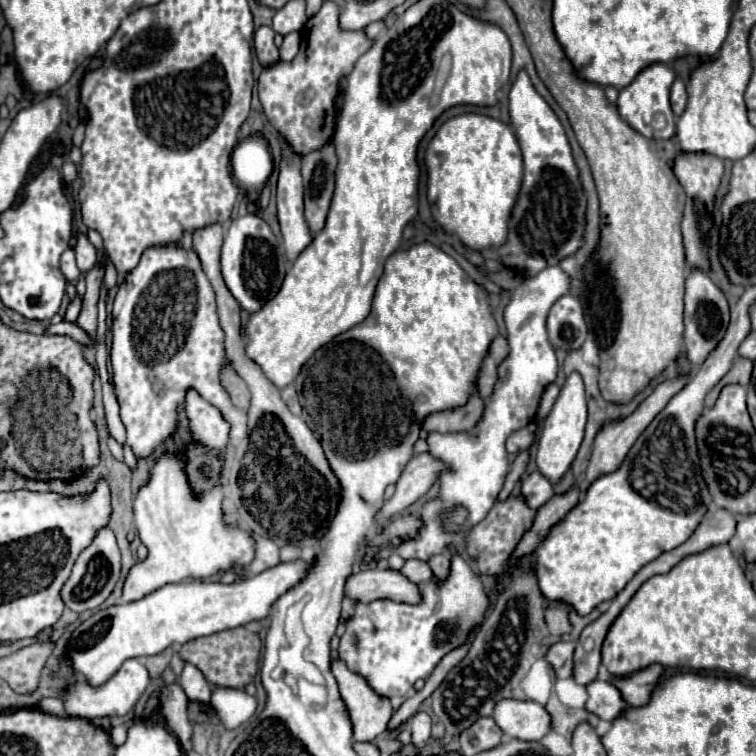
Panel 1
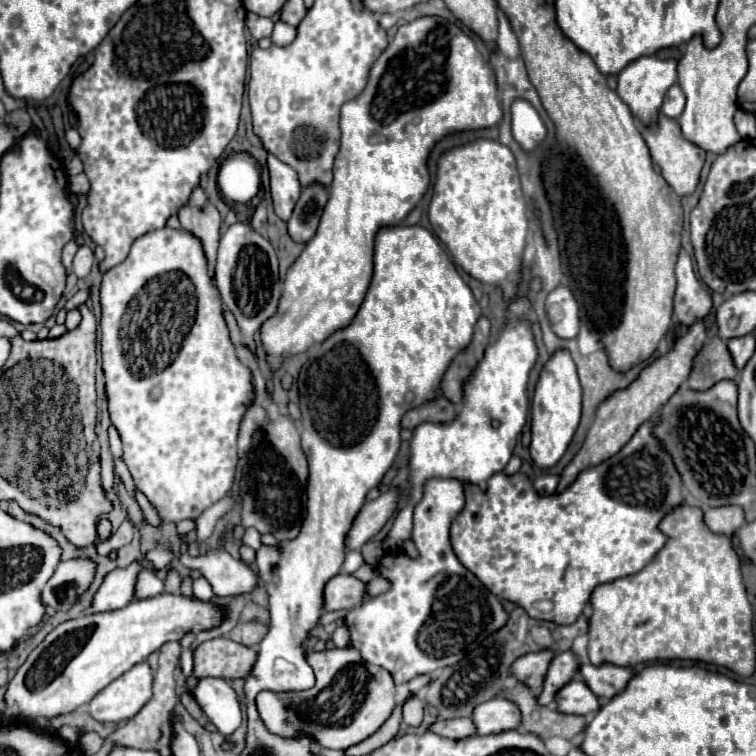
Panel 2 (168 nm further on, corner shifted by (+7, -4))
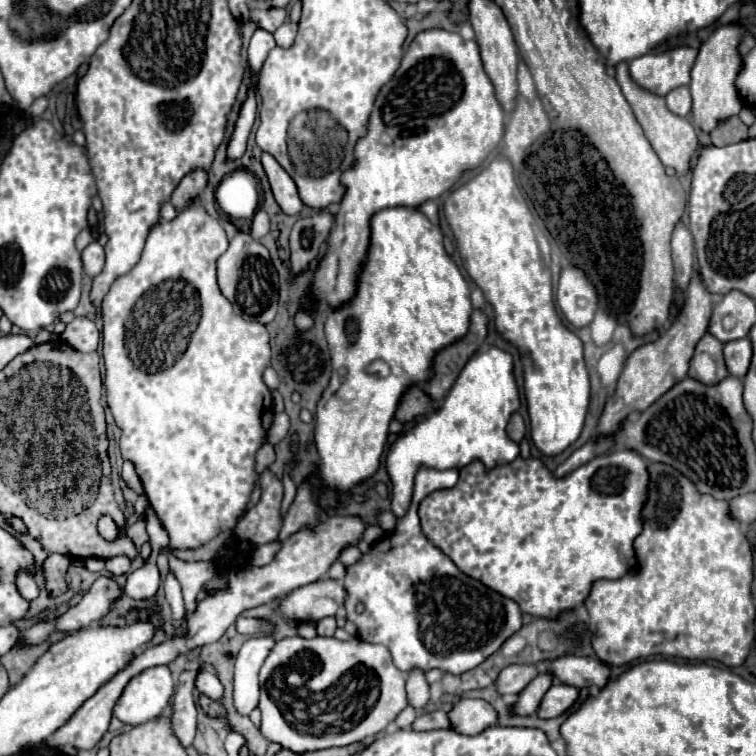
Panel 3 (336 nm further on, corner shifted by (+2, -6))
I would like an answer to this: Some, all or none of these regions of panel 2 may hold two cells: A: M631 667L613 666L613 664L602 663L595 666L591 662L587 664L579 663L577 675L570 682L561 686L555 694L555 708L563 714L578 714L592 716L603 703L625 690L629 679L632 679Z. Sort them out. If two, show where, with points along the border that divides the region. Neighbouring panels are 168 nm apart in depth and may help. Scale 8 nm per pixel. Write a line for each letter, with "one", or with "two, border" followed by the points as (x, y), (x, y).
A: two, border (577, 675), (589, 689), (602, 703)

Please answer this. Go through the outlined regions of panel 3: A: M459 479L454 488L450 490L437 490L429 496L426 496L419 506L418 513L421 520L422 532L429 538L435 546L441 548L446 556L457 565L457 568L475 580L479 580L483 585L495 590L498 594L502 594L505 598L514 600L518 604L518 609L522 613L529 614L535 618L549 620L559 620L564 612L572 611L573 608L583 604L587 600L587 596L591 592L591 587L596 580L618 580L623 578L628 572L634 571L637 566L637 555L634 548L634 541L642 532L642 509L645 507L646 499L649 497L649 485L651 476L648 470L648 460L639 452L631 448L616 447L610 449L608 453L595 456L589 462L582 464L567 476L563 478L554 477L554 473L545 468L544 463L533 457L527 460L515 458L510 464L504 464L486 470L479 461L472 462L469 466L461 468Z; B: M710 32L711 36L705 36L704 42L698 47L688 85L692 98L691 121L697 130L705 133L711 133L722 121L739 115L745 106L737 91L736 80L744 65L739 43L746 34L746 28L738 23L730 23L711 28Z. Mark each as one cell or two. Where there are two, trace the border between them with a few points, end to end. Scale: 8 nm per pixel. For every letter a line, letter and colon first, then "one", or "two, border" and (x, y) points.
A: one
B: one

